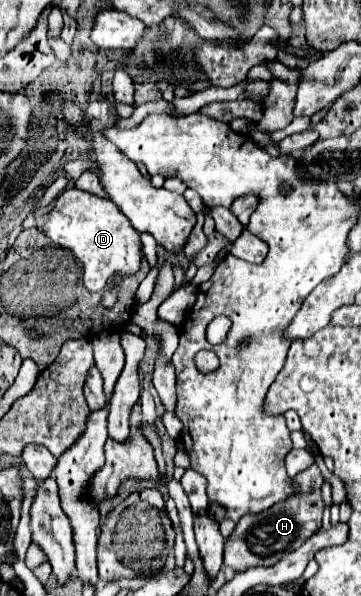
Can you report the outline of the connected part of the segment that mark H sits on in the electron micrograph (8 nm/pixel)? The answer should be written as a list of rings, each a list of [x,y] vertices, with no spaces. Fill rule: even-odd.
[[[311,466],[295,476],[301,492],[291,496],[289,500],[261,512],[255,516],[243,516],[237,524],[231,538],[225,542],[225,566],[235,572],[243,572],[253,566],[273,566],[279,562],[279,556],[285,552],[297,550],[307,538],[311,538],[321,528],[321,518],[325,510],[325,502],[321,496],[323,476],[319,466]]]

